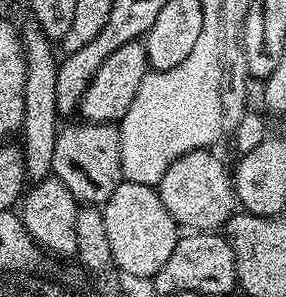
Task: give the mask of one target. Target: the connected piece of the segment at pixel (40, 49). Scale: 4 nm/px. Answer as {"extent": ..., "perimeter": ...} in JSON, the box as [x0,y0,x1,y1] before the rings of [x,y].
{"extent":[19,26,62,183],"perimeter":[[[39,26],[23,27],[24,59],[26,60],[26,92],[24,93],[24,115],[20,121],[19,137],[24,137],[24,173],[33,183],[40,182],[52,174],[54,144],[62,129],[62,115],[58,112],[56,91],[57,55],[52,55],[53,43],[43,34]]]}

